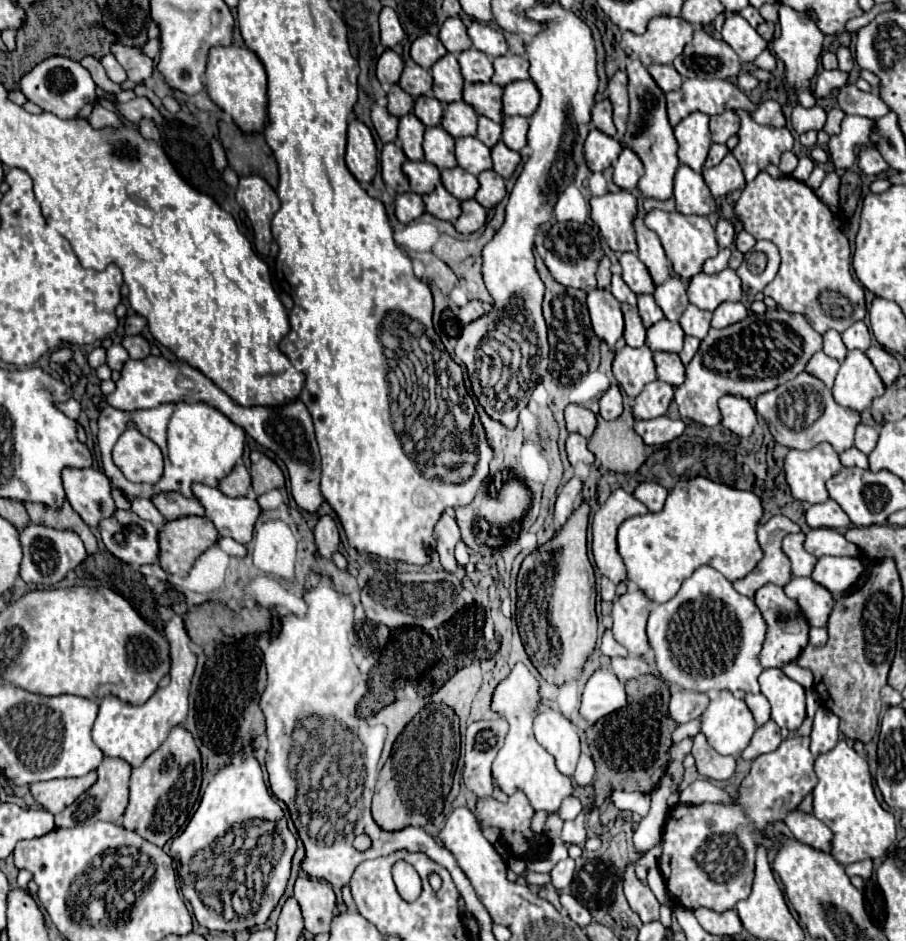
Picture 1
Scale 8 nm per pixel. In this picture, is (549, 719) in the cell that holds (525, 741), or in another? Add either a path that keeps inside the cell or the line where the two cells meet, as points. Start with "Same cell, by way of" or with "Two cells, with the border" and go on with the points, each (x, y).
Two cells, with the border (541, 707), (534, 719), (535, 738), (555, 759), (556, 769), (561, 774), (572, 777)

